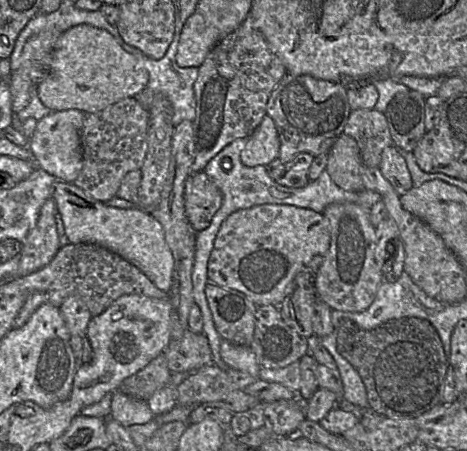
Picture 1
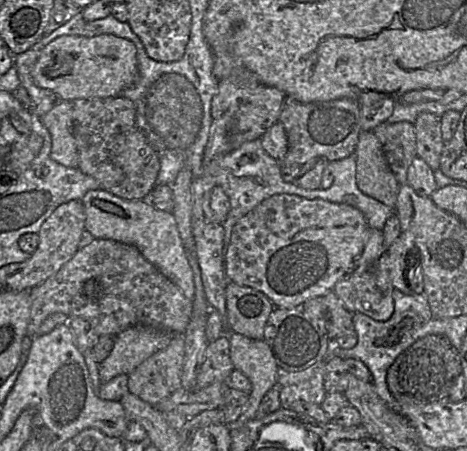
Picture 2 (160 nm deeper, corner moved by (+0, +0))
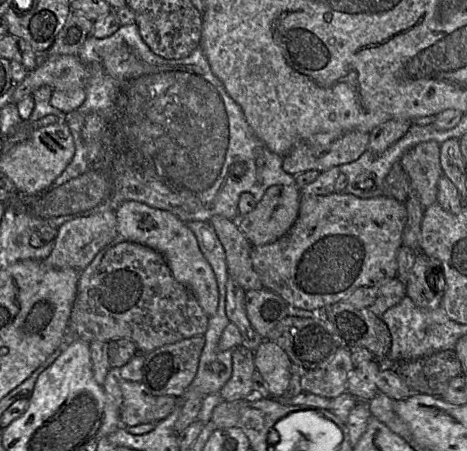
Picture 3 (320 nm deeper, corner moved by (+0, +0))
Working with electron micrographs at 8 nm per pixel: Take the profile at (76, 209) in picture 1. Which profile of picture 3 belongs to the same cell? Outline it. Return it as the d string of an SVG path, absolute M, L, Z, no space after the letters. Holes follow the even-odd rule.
M131 200L122 202L115 214L118 239L140 243L159 252L165 258L174 278L193 293L205 313L210 317L217 312L219 288L216 275L186 222L169 211Z

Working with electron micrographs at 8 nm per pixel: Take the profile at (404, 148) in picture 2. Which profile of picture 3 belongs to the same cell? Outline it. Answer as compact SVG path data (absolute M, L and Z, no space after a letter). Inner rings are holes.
M433 141L419 143L402 156L399 164L423 208L435 204L438 181L443 176L440 144Z

